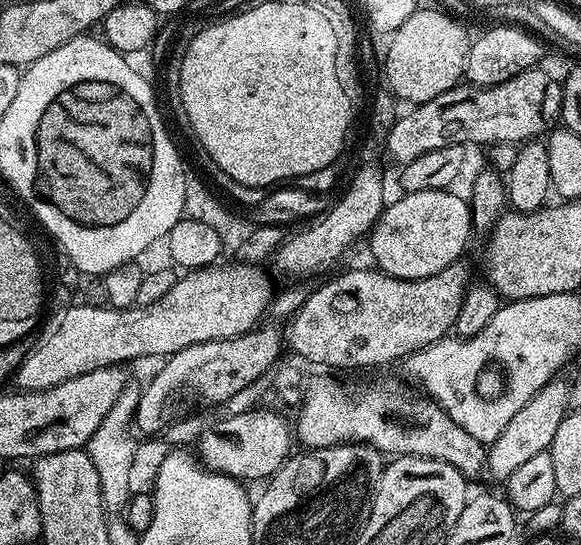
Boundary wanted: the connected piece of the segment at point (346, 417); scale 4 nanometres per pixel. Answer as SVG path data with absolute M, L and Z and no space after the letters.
M320 373L317 377L309 379L303 389L303 400L296 412L294 420L294 435L297 440L304 442L305 448L333 447L339 443L368 443L376 447L381 453L392 457L401 455L417 455L427 459L446 461L461 471L465 479L475 481L481 474L485 474L488 466L488 453L485 444L479 443L462 425L458 425L446 412L437 405L433 399L411 386L403 387L396 379L382 379L378 383L368 383L357 391L343 387L336 379L331 379L331 374Z

